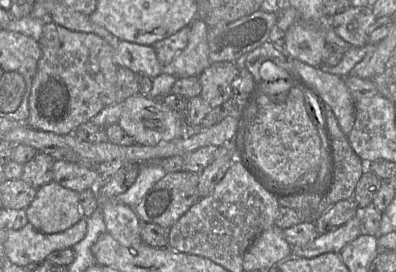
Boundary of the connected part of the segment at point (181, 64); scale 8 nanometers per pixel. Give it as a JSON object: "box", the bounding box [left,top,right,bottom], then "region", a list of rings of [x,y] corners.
{"box":[163,17,212,78],"region":[[[201,17],[190,24],[190,36],[187,46],[177,54],[163,72],[178,78],[199,77],[212,63],[209,59],[209,27]]]}

